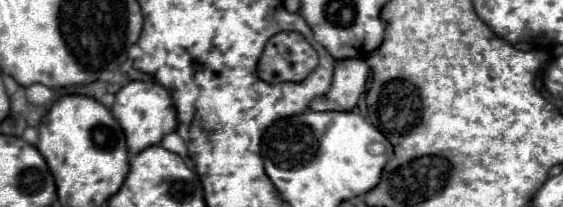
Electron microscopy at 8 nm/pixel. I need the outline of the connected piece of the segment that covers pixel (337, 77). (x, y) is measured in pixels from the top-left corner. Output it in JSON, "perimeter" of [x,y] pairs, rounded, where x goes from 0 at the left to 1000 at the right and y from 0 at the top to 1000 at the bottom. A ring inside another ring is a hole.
{"perimeter":[[[641,280],[627,290],[595,290],[591,329],[591,415],[588,435],[556,483],[556,541],[599,541],[599,531],[627,531],[634,512],[638,464],[648,444],[655,367],[655,319]]]}

